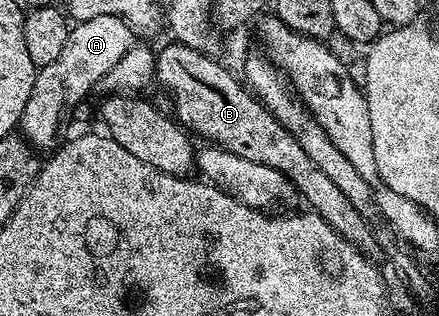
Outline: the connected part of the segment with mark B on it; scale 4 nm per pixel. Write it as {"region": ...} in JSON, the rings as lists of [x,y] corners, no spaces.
{"region":[[[175,40],[171,41],[170,44],[171,46],[164,47],[162,51],[160,49],[157,51],[156,82],[157,85],[162,85],[170,93],[170,98],[174,101],[175,111],[173,110],[173,113],[176,115],[177,121],[187,131],[193,132],[195,135],[198,133],[200,137],[207,138],[205,141],[215,147],[222,147],[236,154],[242,154],[244,157],[251,158],[252,161],[280,164],[290,182],[297,189],[298,186],[302,189],[302,194],[306,197],[307,204],[310,205],[307,207],[313,213],[318,214],[341,238],[347,238],[363,254],[374,256],[374,253],[378,250],[378,242],[374,239],[373,232],[370,231],[371,223],[356,210],[354,205],[350,203],[348,196],[344,196],[344,192],[336,186],[335,181],[330,179],[329,176],[324,176],[324,172],[320,172],[320,168],[310,164],[306,159],[304,148],[300,148],[300,144],[296,144],[294,137],[278,123],[276,116],[272,116],[272,112],[266,109],[261,101],[243,85],[240,78],[240,83],[238,83],[237,76],[232,71],[225,70],[217,62],[219,61],[217,57],[207,56]]]}

